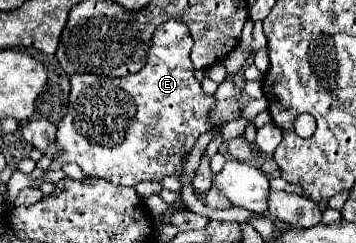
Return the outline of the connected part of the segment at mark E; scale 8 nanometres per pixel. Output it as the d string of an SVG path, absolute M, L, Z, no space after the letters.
M169 20L165 24L161 24L155 34L153 34L153 46L151 46L151 52L149 52L149 58L147 58L147 64L137 72L137 74L131 74L131 76L125 76L125 78L103 78L103 76L95 76L95 74L71 74L71 94L69 94L69 112L65 114L65 118L57 124L57 138L55 138L55 148L59 150L59 154L55 156L53 160L53 168L51 170L61 170L65 164L79 164L81 170L91 176L91 178L105 178L113 184L119 184L119 186L135 186L137 182L141 180L153 180L153 182L159 182L161 178L165 176L179 176L181 174L181 160L189 154L189 150L193 148L193 144L197 142L197 138L211 130L209 126L209 110L213 108L213 102L215 98L213 96L205 96L203 90L201 90L201 82L195 80L195 68L191 64L191 58L189 58L189 52L193 48L193 40L191 40L191 34L187 30L185 24L177 22L177 20Z

